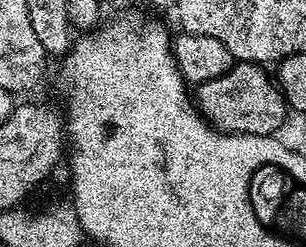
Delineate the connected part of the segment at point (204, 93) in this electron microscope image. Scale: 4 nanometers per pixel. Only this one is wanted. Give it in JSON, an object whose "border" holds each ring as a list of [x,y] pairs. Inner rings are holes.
{"border":[[[233,62],[232,67],[222,77],[214,77],[214,81],[199,84],[194,91],[194,102],[205,121],[218,131],[225,131],[231,135],[271,135],[284,123],[284,118],[290,115],[288,102],[280,91],[280,85],[271,74],[268,75],[259,63]]]}

